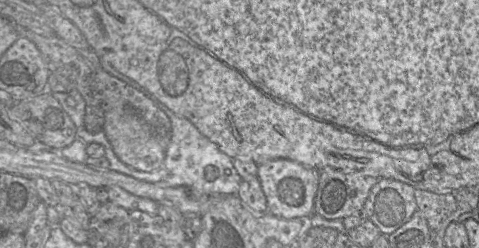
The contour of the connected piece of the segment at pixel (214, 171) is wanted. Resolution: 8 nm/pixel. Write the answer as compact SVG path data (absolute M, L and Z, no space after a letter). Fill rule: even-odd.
M77 89L66 93L54 92L51 94L58 100L63 110L74 123L77 138L86 144L97 143L104 147L105 157L110 163L111 170L134 177L138 180L153 183L160 187L188 186L199 193L207 195L237 195L242 179L233 166L233 159L222 152L216 144L202 135L188 119L177 116L165 105L163 112L168 116L172 127L172 136L166 149L165 159L159 169L152 172L143 172L135 170L119 160L112 150L111 144L107 140L103 130L98 133L90 133L85 129L84 115L86 105L85 100ZM68 97L75 99L75 107L70 107L67 104L66 99Z

